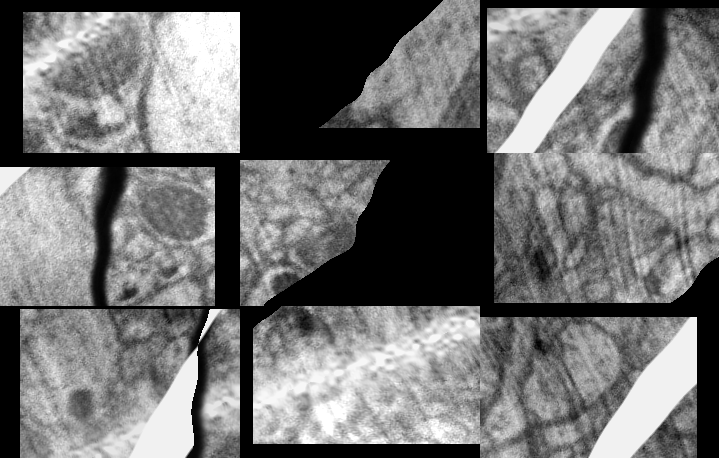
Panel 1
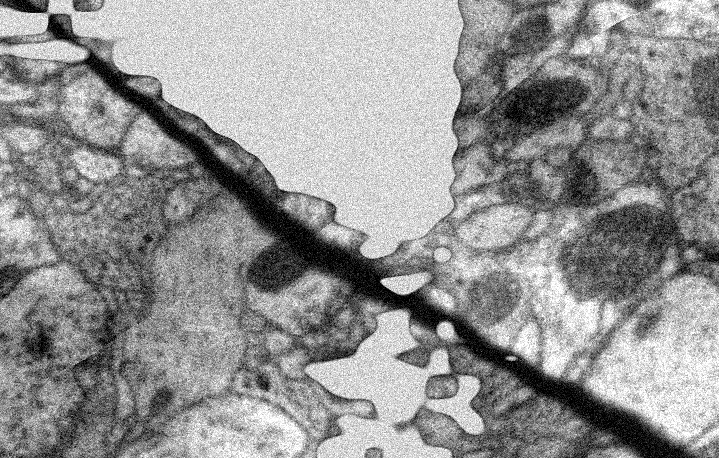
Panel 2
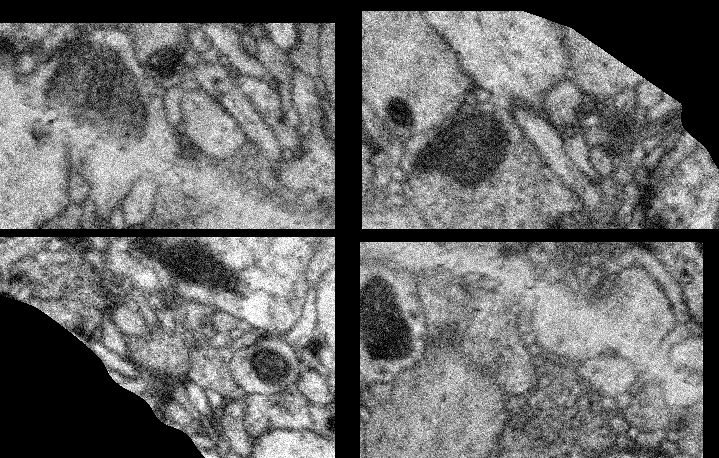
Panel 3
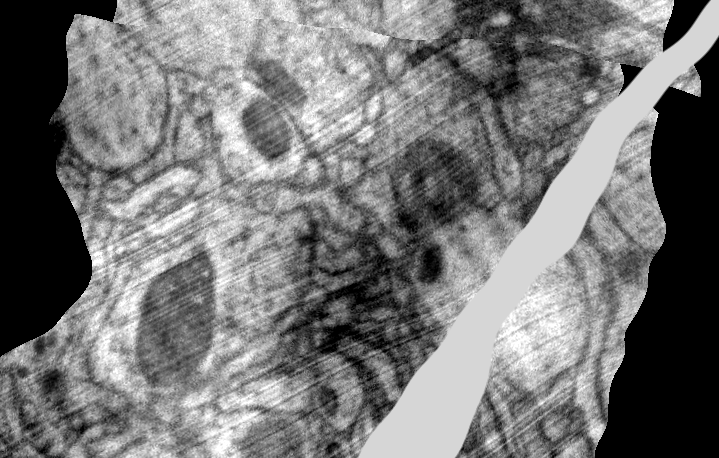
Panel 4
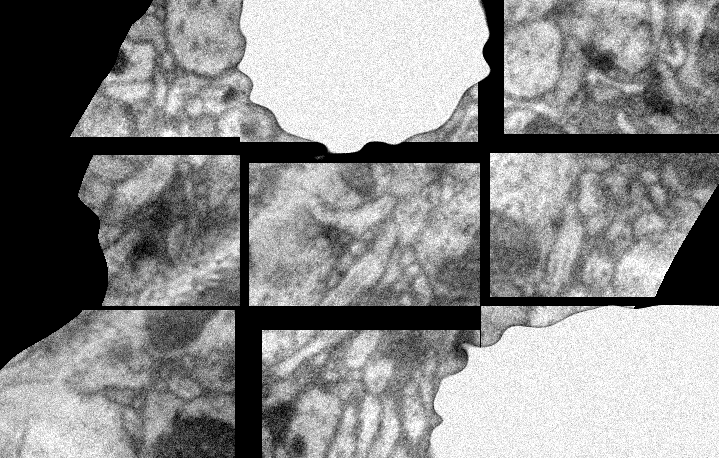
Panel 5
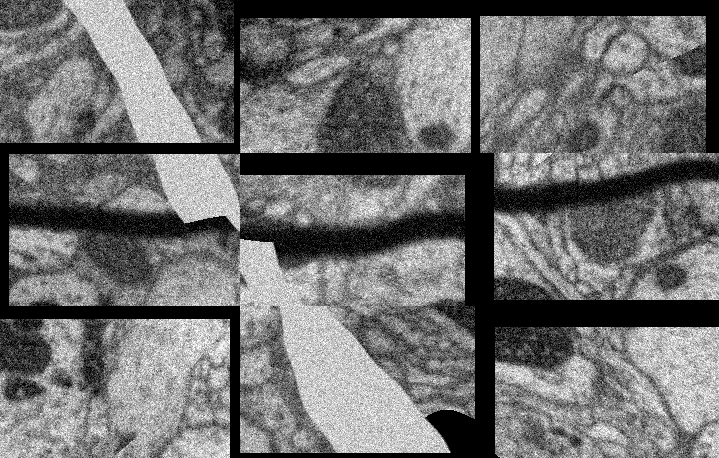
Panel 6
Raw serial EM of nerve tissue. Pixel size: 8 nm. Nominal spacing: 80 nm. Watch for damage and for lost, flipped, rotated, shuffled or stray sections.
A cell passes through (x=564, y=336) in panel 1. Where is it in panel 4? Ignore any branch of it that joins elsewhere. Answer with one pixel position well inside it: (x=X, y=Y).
(x=419, y=4)

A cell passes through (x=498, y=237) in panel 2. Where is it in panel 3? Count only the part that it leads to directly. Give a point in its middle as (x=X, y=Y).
(x=206, y=125)

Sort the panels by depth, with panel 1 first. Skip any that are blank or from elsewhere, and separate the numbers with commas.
1, 2, 3, 5, 6, 4

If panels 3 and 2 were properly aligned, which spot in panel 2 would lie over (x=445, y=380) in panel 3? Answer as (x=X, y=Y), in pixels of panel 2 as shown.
(x=229, y=257)

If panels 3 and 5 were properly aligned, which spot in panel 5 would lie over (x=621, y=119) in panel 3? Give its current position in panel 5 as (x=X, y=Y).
(x=649, y=208)

